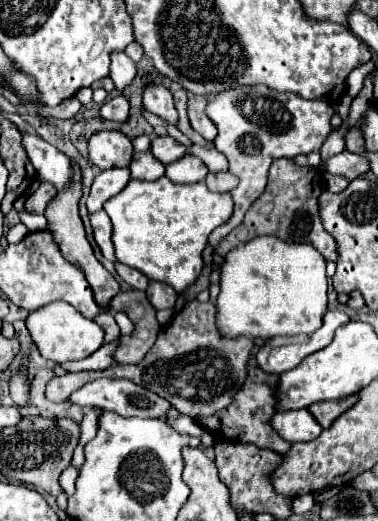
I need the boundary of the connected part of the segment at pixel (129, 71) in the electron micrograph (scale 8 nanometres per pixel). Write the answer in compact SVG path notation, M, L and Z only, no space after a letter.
M113 52L111 54L111 80L115 84L115 88L121 92L125 90L133 78L137 76L137 66L135 62L127 56L127 54L119 54L119 52Z

